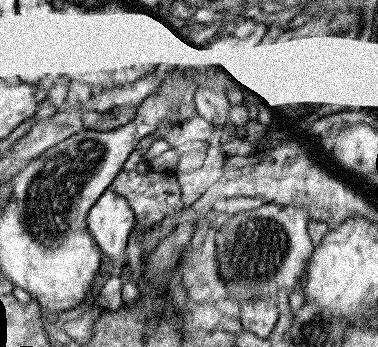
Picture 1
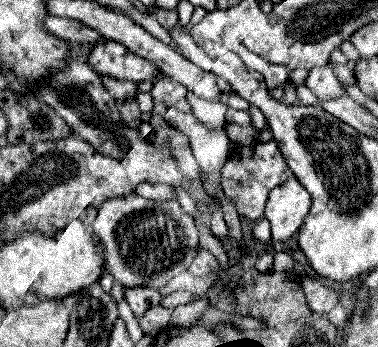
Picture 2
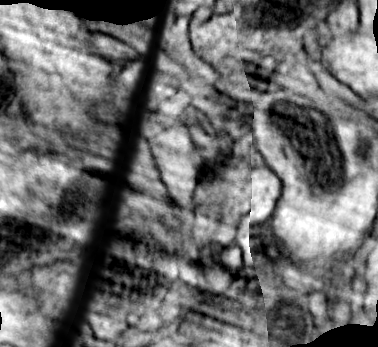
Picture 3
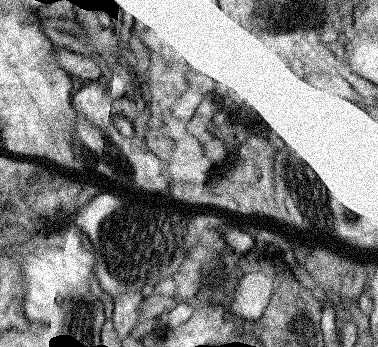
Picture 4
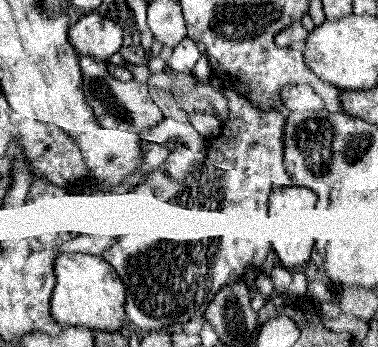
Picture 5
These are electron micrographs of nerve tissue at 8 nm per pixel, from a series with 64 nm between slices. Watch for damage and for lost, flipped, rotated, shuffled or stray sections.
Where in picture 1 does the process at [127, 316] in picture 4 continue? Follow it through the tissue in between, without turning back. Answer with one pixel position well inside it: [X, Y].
[259, 318]

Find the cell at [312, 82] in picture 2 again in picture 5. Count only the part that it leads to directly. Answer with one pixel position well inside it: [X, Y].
[297, 97]

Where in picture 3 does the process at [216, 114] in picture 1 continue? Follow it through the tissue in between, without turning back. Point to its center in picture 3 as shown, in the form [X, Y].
[159, 88]

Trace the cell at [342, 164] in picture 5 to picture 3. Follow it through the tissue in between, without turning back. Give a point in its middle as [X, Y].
[332, 167]

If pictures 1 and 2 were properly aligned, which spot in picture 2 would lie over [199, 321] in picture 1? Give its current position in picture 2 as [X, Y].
[197, 292]

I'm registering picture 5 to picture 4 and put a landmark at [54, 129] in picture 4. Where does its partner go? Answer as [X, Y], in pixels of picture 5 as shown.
[51, 66]

